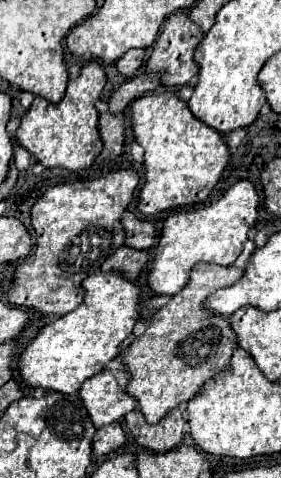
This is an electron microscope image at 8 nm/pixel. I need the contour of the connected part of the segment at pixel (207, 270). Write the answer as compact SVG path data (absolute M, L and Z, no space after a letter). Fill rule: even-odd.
M197 265L185 289L173 295L173 299L151 317L151 325L143 337L131 343L123 357L131 373L129 393L139 401L139 409L149 423L159 423L171 409L199 395L205 383L217 373L229 369L231 355L237 349L237 335L229 319L209 311L205 301L217 289L233 285L241 273L245 271L233 265Z

